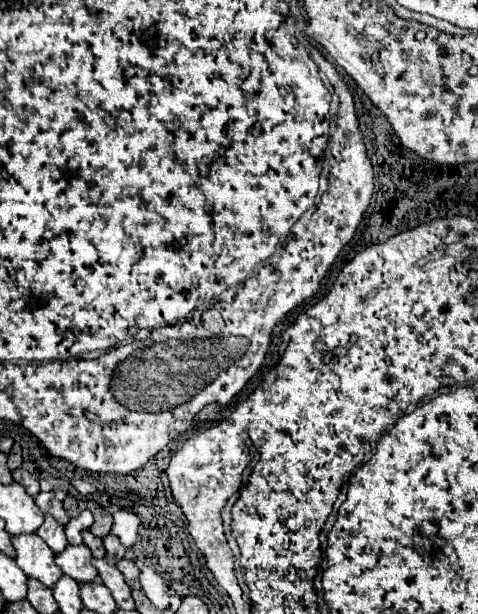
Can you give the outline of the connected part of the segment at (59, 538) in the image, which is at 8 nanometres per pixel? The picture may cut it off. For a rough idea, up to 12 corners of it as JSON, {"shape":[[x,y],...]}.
{"shape":[[53,516],[37,530],[55,554],[65,550],[63,526]]}

